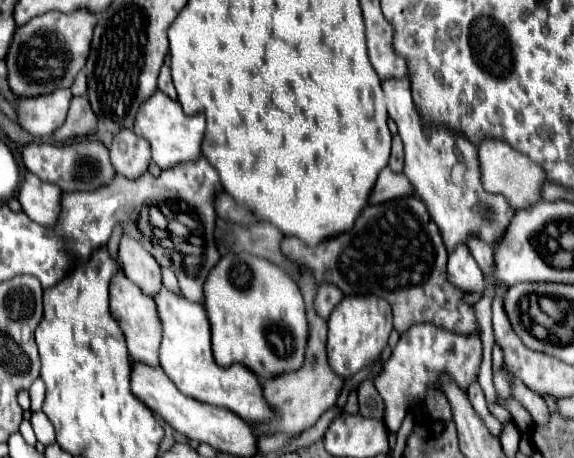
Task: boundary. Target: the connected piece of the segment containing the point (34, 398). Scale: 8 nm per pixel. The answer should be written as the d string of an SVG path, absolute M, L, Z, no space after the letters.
M41 378L31 384L29 396L31 396L31 410L39 410L43 406L43 400L45 400L45 384Z

